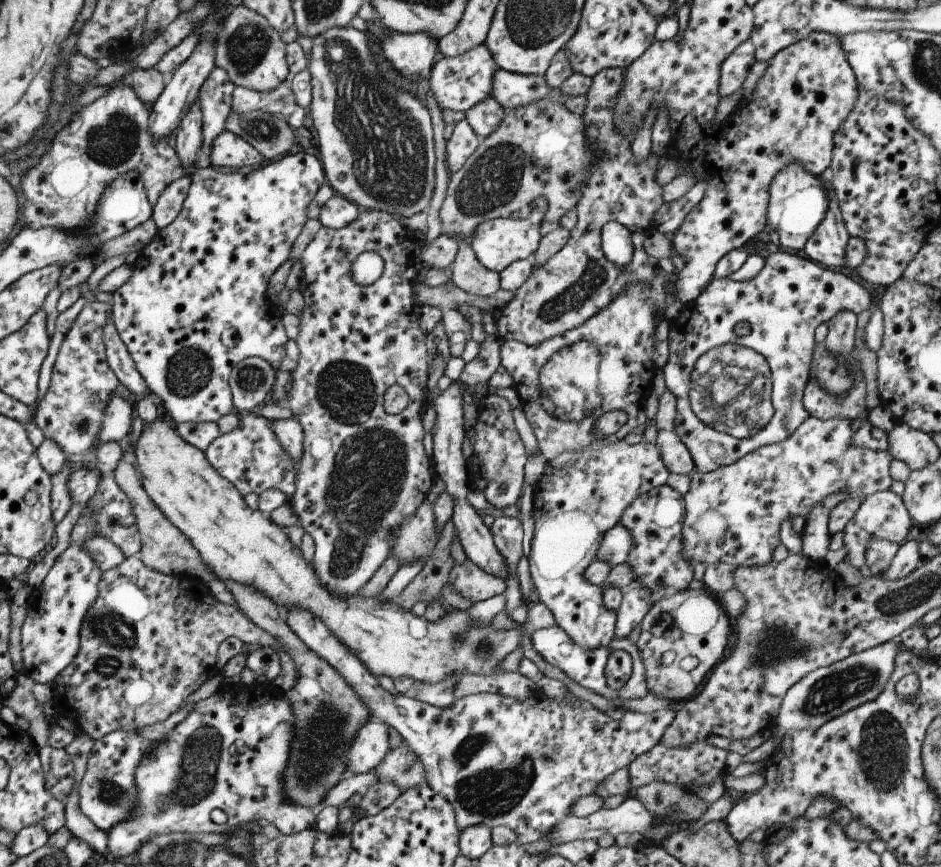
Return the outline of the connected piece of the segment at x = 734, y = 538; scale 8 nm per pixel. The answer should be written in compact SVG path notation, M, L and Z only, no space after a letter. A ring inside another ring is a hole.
M866 414L855 420L830 418L819 420L807 417L785 440L748 452L733 464L716 468L708 473L692 472L689 488L682 495L683 524L681 524L681 556L689 564L725 563L731 566L763 566L772 560L772 549L780 543L779 526L791 517L806 518L815 504L825 496L845 492L848 497L866 497L876 492L886 491L892 479L889 465L892 458L887 451L868 448L853 448L851 436L855 434L859 422L866 420Z

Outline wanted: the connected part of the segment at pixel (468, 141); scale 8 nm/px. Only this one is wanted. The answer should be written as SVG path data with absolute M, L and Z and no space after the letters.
M459 120L454 124L452 134L445 143L444 162L450 174L459 170L473 151L479 146L481 139L467 124L467 120Z

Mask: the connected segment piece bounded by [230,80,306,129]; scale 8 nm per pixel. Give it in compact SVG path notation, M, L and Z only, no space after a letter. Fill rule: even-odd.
M287 80L281 82L277 88L271 88L269 92L255 92L243 86L234 86L230 112L251 111L283 116L290 129L301 128L303 118L306 116L306 109L295 102L295 96Z

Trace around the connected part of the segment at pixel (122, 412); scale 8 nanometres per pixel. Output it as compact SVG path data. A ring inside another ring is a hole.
M111 394L104 410L104 418L99 430L99 442L124 443L131 427L131 401Z

